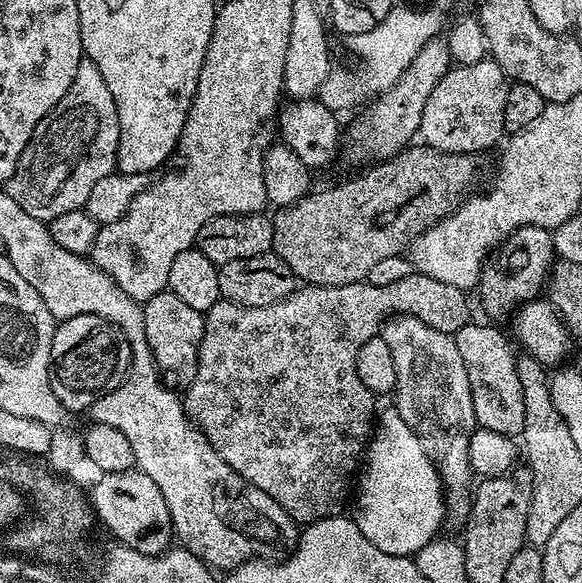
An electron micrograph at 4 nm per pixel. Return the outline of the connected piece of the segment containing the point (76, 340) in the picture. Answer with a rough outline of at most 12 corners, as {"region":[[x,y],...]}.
{"region":[[98,315],[57,324],[54,395],[88,411],[128,375],[126,335]]}

